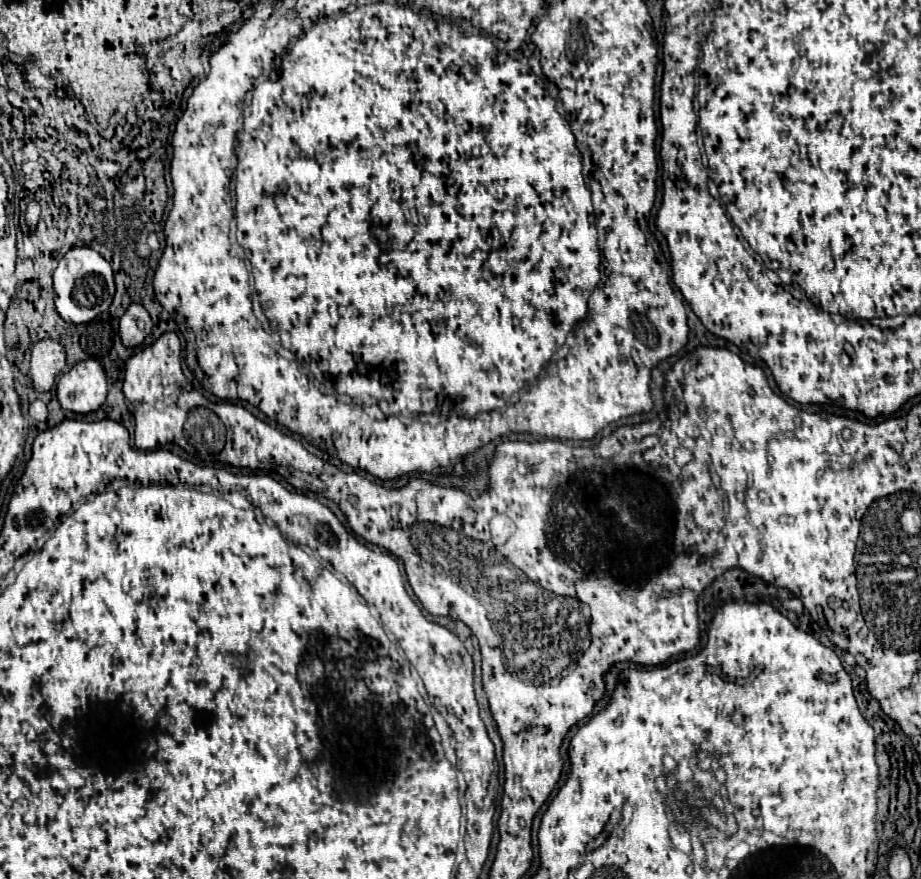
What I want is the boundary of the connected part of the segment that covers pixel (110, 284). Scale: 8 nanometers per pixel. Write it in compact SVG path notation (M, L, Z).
M75 246L59 260L59 266L53 274L53 288L55 288L55 306L59 316L73 324L85 324L103 314L105 310L109 310L115 294L113 268L95 250L87 246Z

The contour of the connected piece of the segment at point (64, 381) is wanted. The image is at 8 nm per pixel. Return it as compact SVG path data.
M93 358L75 364L59 378L57 398L69 412L95 412L107 398L107 374L103 366Z

